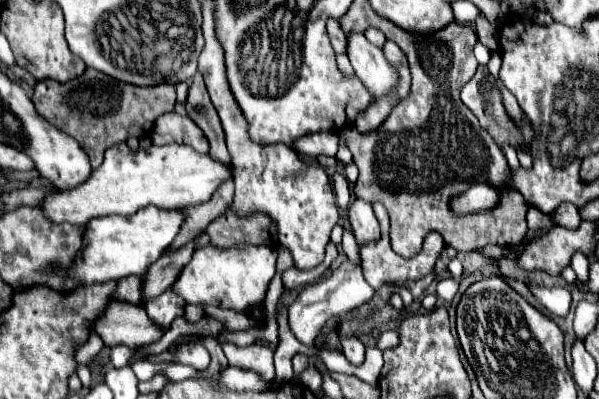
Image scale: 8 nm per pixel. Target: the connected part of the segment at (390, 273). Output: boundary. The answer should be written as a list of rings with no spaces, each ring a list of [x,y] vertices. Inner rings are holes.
[[[373,204],[373,212],[381,224],[381,238],[377,242],[369,242],[369,244],[363,244],[361,246],[361,268],[363,268],[363,276],[365,280],[369,282],[369,286],[373,288],[379,288],[383,286],[385,282],[405,282],[405,280],[417,280],[429,272],[433,272],[435,268],[435,262],[437,258],[441,256],[441,250],[445,248],[445,242],[443,238],[439,236],[439,232],[429,232],[425,238],[423,238],[423,248],[417,256],[413,258],[403,258],[399,254],[395,254],[391,250],[391,244],[389,244],[389,214],[385,210],[383,204]]]

